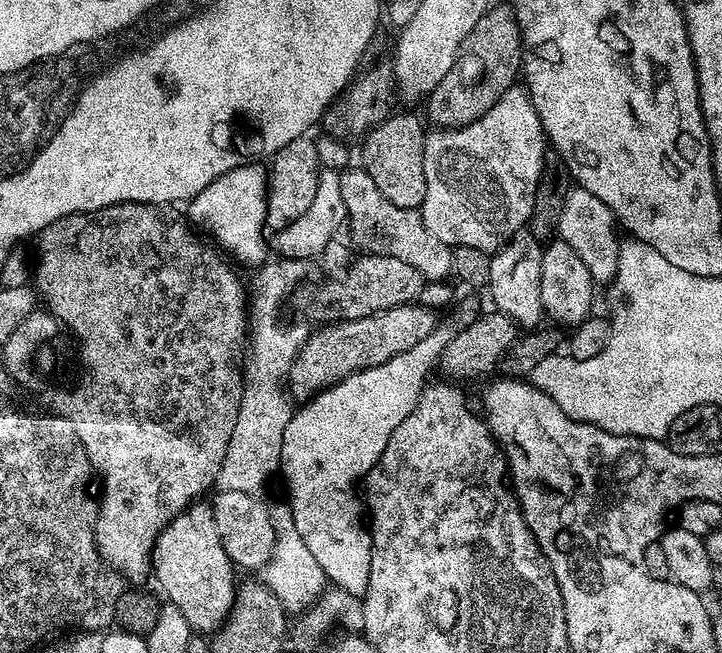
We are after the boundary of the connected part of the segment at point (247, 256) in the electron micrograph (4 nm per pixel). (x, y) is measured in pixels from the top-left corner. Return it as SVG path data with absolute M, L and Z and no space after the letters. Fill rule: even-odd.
M237 163L226 174L214 178L214 182L206 186L206 190L202 190L193 200L187 201L186 216L197 229L209 228L213 238L217 240L215 243L233 261L236 259L244 264L259 266L270 256L269 245L267 243L264 245L266 210L268 209L268 178L265 169L263 167L260 169L256 165L259 163L244 163L248 164Z

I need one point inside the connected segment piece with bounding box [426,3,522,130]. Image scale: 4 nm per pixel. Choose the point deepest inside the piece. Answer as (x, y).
(488, 62)

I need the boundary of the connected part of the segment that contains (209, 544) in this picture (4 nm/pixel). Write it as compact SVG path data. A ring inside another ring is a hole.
M193 502L189 504L188 509L178 514L166 525L160 537L156 539L156 545L152 548L152 572L154 580L156 576L161 590L164 591L163 599L182 612L193 633L215 634L220 629L234 606L238 584L237 581L233 581L232 560L226 554L226 550L222 550L222 542L214 522L211 503Z

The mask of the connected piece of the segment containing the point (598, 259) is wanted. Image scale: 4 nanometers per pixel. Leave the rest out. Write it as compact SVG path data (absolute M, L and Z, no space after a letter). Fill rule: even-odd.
M572 186L568 189L565 198L565 205L562 206L562 214L558 229L559 239L566 242L582 258L586 270L590 270L593 281L597 285L611 285L616 279L618 270L618 250L620 240L618 239L618 221L612 211L599 198L594 198L590 190L579 186Z

